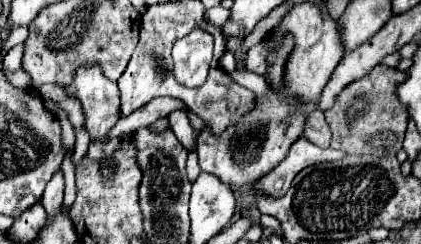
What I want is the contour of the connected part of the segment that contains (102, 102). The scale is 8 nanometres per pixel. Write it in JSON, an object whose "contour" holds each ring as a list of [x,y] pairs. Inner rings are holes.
{"contour":[[[99,65],[79,67],[73,83],[63,89],[81,103],[91,139],[103,139],[119,121],[119,87],[103,75]]]}

